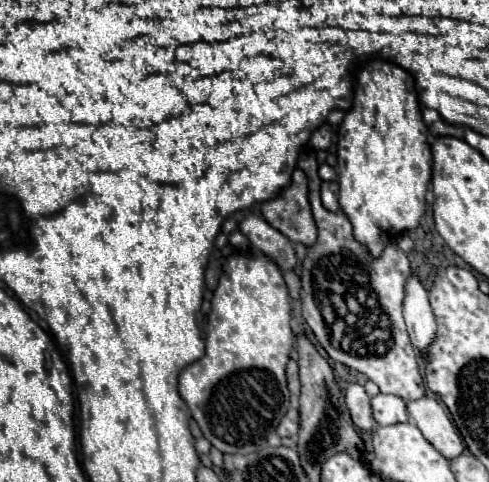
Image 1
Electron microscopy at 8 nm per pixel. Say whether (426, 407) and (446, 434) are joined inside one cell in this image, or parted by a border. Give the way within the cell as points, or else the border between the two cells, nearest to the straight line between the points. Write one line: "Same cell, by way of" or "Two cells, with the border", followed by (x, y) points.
Same cell, by way of (435, 421)

